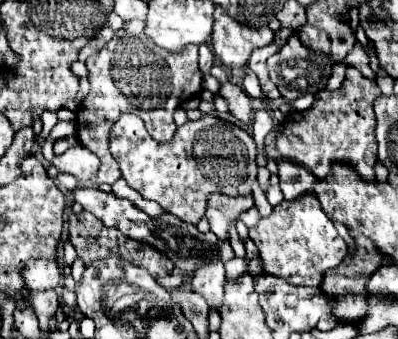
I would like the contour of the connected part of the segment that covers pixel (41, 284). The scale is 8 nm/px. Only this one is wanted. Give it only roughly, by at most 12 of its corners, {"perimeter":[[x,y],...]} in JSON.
{"perimeter":[[29,260],[21,276],[29,290],[61,284],[55,260]]}

